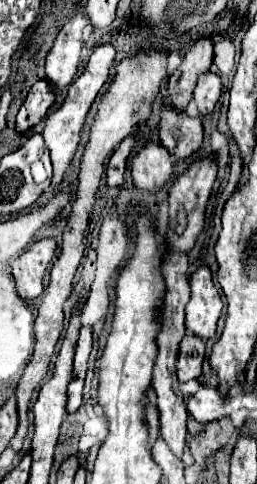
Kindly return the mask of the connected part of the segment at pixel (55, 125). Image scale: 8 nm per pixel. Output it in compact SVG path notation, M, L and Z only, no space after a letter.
M102 44L102 46L98 46L98 48L92 52L92 56L90 56L90 60L88 60L88 64L86 64L82 76L78 76L78 78L70 84L68 96L66 96L66 100L62 102L62 106L46 118L46 128L42 130L42 138L44 138L44 142L46 142L48 150L50 150L52 164L54 164L52 186L58 186L58 184L62 182L62 176L64 176L68 164L70 164L72 158L74 158L74 152L76 152L78 142L80 142L80 130L82 130L84 118L86 118L86 114L88 114L92 102L96 100L98 92L102 90L102 86L106 84L106 80L108 80L108 76L110 76L110 70L112 70L112 66L114 66L114 56L116 56L116 50L112 48L112 44Z

